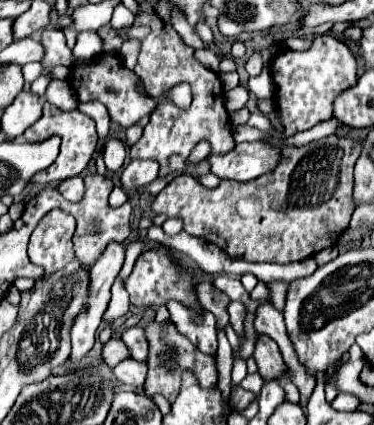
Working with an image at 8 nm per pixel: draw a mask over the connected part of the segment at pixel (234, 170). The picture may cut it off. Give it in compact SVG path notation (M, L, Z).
M241 142L225 156L211 154L209 166L221 180L253 180L271 172L279 162L279 150L267 142Z

